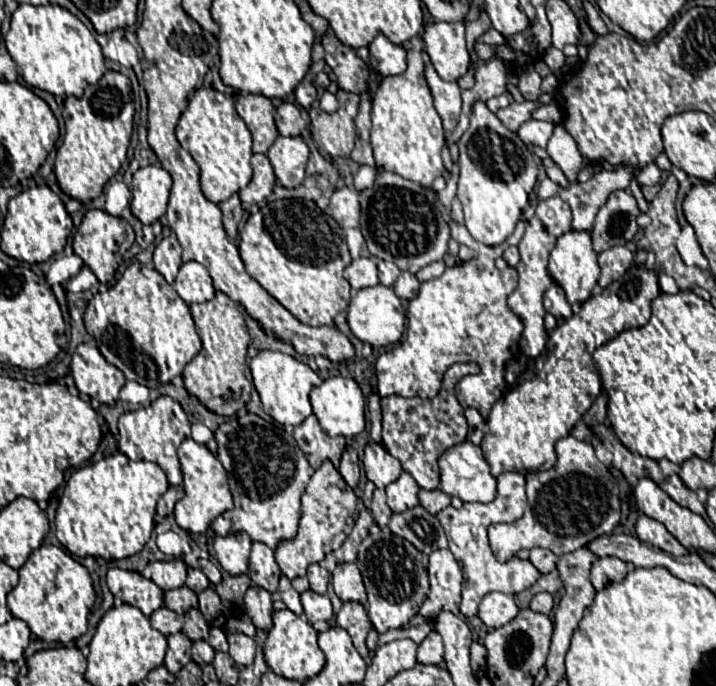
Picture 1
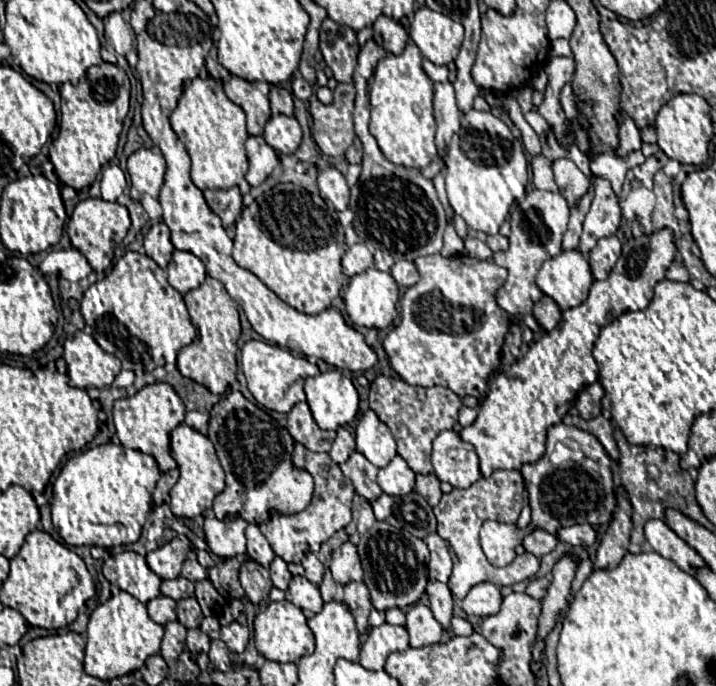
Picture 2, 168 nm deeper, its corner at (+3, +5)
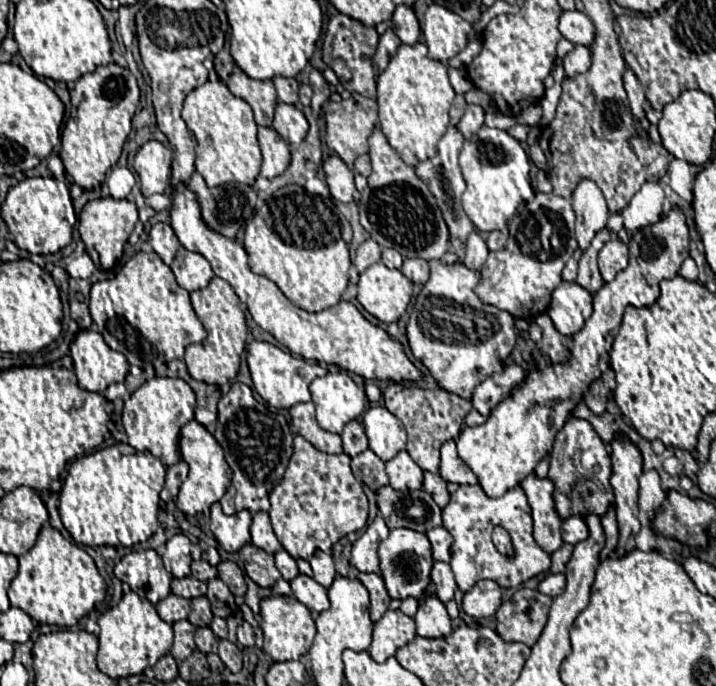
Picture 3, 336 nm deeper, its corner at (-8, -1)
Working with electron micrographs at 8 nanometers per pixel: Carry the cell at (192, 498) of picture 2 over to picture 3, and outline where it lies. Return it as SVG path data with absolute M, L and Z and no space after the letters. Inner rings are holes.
M191 420L181 428L179 450L181 450L183 460L189 464L189 476L179 488L177 508L189 516L205 514L205 512L209 512L209 506L213 502L221 500L221 496L225 494L225 490L231 482L231 468L227 466L227 462L223 458L223 448L217 444L213 434L203 424L199 424L197 420Z

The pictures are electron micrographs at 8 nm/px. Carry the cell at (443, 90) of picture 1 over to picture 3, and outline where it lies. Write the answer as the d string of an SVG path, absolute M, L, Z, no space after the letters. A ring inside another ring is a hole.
M457 96L457 98L453 100L451 110L449 110L451 126L449 126L449 130L445 132L445 136L441 138L441 142L439 142L439 146L437 146L435 158L427 158L427 162L417 162L417 164L415 164L415 174L417 174L417 178L421 178L423 182L427 182L431 194L435 196L435 200L437 200L441 212L443 212L443 220L447 222L447 228L449 228L449 238L451 238L451 240L459 240L459 242L463 242L463 244L467 242L467 236L475 230L473 222L467 218L467 214L465 214L463 208L461 208L461 196L463 196L463 190L465 190L465 182L463 182L463 176L461 176L461 168L459 168L459 164L457 164L459 150L461 150L465 138L461 136L461 132L457 130L455 124L457 124L459 118L463 116L465 108L467 108L465 98L463 98L463 96Z

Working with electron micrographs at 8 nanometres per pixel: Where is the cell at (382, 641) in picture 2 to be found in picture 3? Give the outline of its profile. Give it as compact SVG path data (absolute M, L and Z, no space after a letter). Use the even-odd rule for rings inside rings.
M387 610L373 626L373 642L369 646L369 654L375 662L385 662L397 652L399 646L405 646L413 638L415 620L405 616L401 610Z

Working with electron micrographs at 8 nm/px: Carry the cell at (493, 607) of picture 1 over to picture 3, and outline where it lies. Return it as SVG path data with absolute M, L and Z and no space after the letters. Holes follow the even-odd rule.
M479 580L463 594L463 610L473 618L489 618L501 604L501 588L493 580Z

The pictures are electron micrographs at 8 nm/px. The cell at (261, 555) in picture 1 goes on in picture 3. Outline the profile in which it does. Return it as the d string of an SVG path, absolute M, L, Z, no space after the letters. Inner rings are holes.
M259 512L259 514L253 514L253 522L251 522L251 542L265 550L267 554L275 554L277 550L281 550L281 544L271 528L271 522L269 522L269 514L267 512Z

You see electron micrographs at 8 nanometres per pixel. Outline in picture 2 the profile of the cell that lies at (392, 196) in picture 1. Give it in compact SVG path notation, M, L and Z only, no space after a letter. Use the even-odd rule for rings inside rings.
M368 40L358 54L358 66L354 70L356 88L356 108L354 108L354 128L364 146L362 174L358 178L358 196L350 202L350 210L356 214L354 230L370 248L390 254L394 260L414 262L420 256L438 254L442 250L442 234L446 228L446 212L438 200L432 180L428 180L420 170L396 166L388 162L374 136L368 132L370 102L368 102L368 82L376 64L386 56L384 48L374 40Z

